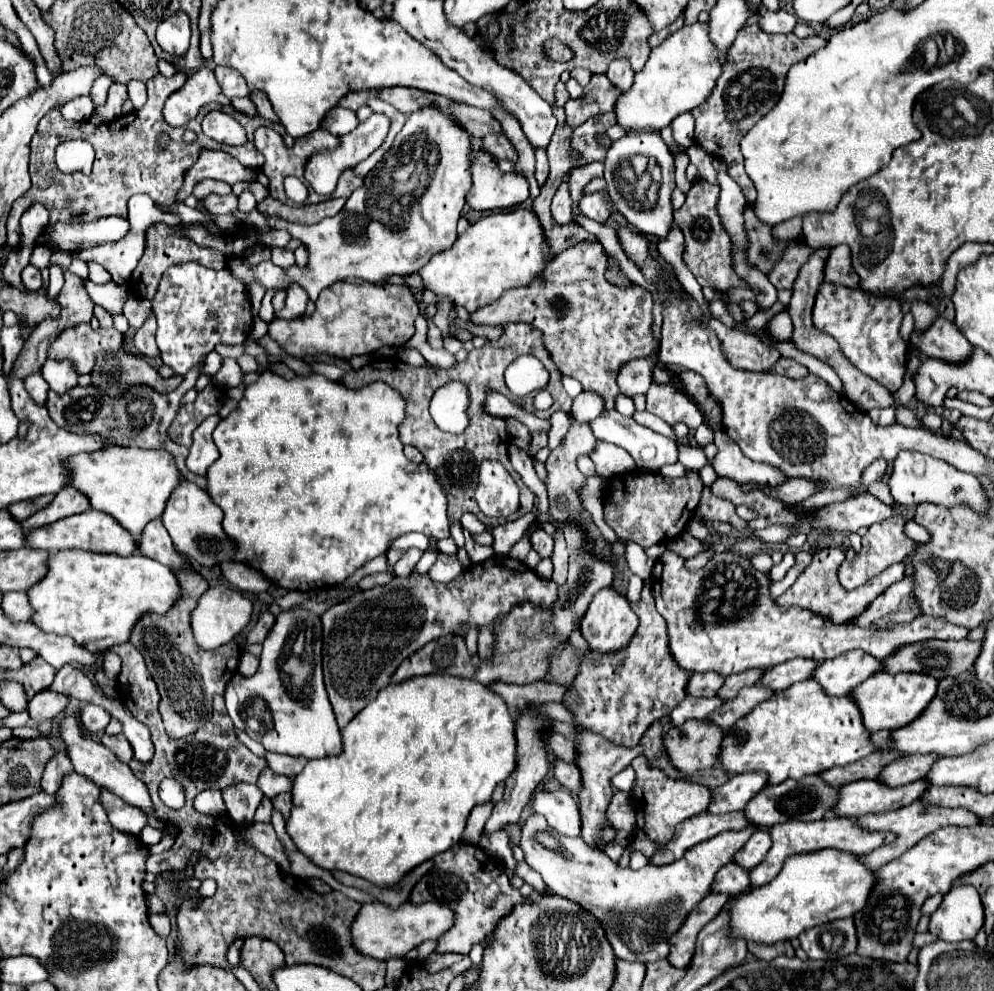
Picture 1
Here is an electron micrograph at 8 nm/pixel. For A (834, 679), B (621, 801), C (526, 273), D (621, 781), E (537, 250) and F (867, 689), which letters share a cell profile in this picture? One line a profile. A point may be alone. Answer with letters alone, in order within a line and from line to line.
A
B
C E
D
F

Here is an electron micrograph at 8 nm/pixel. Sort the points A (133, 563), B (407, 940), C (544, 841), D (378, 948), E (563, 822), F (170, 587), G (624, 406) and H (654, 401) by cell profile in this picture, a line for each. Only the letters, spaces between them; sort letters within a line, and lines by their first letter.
A F
B D
C
E
G
H

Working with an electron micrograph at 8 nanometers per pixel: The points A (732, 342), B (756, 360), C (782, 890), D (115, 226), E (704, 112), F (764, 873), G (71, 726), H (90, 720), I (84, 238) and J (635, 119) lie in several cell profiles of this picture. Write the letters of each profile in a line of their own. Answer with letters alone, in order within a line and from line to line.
A B
C
D I
E
F
G
H
J

